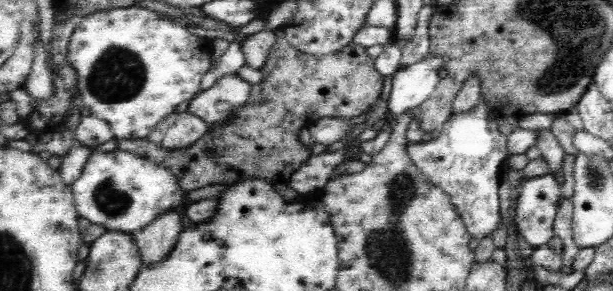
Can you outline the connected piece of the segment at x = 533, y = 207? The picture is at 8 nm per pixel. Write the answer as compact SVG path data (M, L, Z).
M551 173L523 181L515 209L515 223L518 233L531 247L548 243L555 236L552 226L559 195L559 184Z

